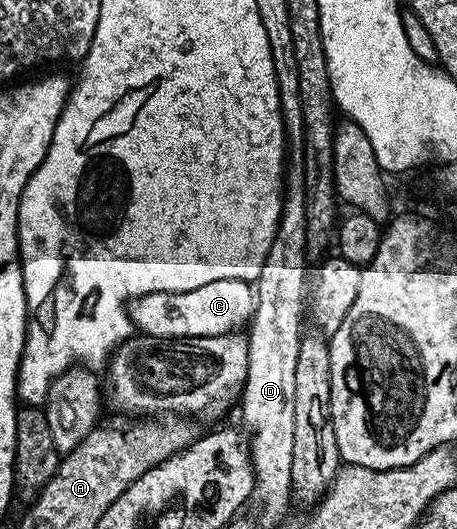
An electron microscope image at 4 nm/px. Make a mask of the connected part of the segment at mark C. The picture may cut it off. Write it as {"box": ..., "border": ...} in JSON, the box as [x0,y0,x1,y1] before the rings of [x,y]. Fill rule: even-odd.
{"box":[128,280,256,340],"border":[[[223,280],[222,282],[206,282],[206,286],[198,286],[198,290],[189,292],[148,292],[128,304],[128,316],[132,319],[133,329],[137,333],[163,340],[178,338],[202,338],[203,336],[222,336],[227,332],[243,329],[251,321],[256,309],[256,293],[253,285],[246,280]]]}

